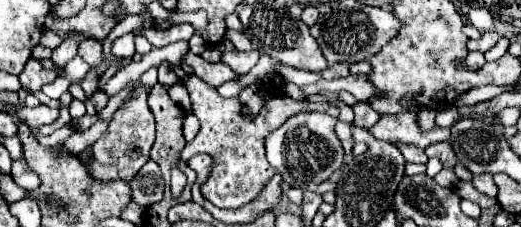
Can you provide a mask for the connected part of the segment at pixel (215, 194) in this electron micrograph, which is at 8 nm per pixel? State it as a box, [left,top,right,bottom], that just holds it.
[185,75,339,209]

